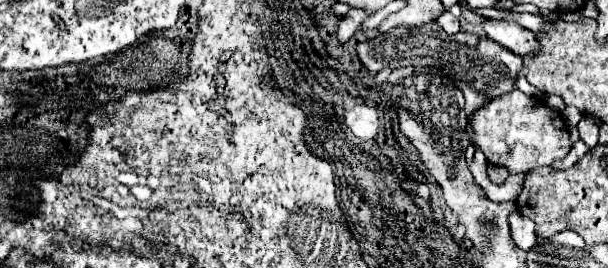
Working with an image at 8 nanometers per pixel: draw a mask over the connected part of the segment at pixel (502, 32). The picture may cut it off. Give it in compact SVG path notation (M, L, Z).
M489 20L489 38L497 44L513 50L519 56L533 54L537 50L537 38L523 26L507 20Z

